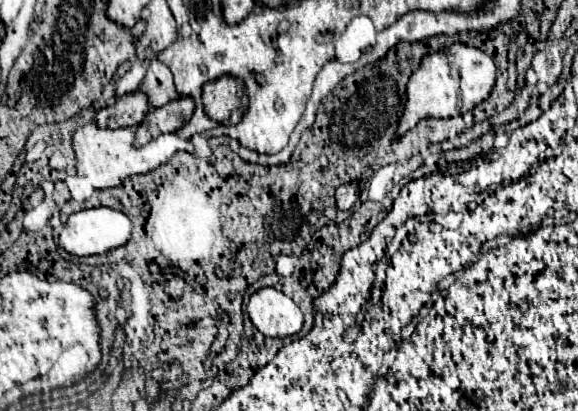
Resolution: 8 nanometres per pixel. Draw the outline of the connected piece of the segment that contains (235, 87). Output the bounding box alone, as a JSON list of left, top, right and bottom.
[203,74,247,126]

